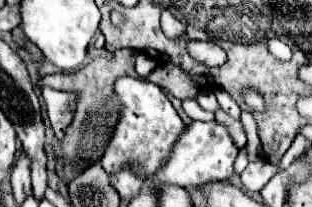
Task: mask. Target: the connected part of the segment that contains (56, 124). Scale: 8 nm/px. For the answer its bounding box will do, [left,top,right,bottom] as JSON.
[43,87,79,139]

